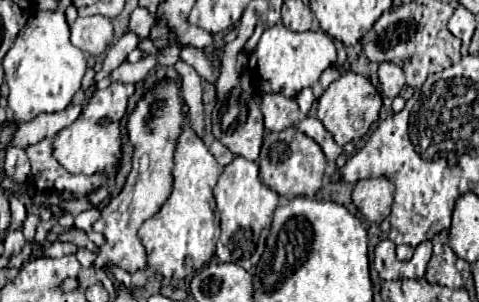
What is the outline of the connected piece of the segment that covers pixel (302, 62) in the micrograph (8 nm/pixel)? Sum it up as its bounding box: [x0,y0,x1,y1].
[252,24,336,96]

